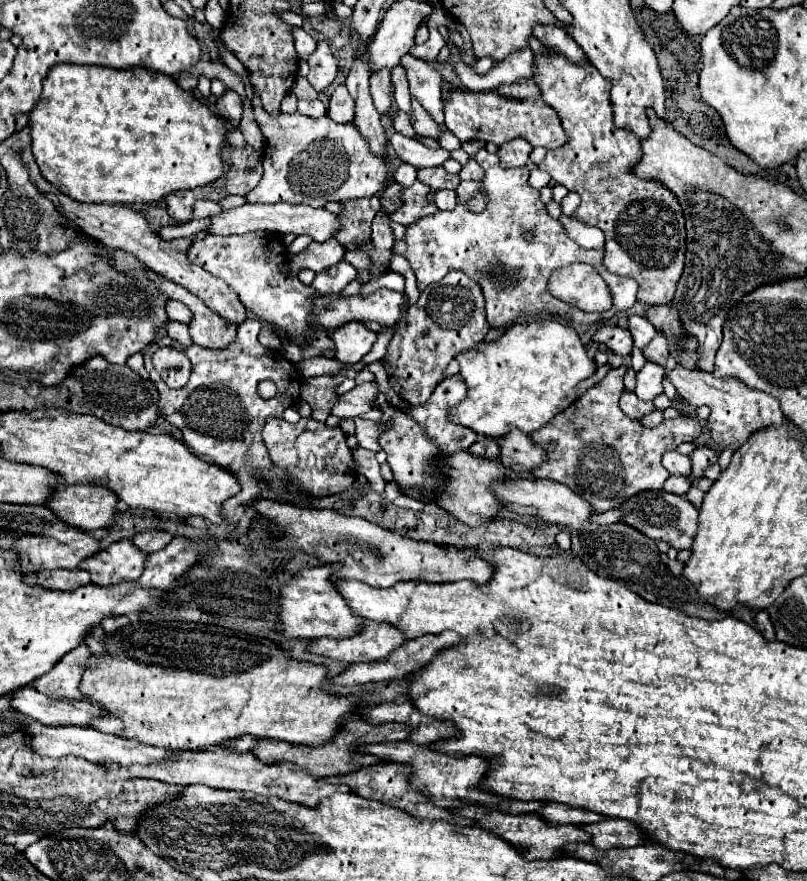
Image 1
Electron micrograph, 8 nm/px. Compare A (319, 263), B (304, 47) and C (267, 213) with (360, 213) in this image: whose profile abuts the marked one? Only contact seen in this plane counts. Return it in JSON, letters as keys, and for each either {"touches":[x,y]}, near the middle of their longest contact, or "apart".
{"A":{"touches":[339,241]},"B":"apart","C":{"touches":[342,224]}}

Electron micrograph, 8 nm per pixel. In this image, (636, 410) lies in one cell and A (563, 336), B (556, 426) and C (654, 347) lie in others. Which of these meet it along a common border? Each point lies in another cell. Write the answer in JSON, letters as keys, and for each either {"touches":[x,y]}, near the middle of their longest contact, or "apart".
{"A":"apart","B":{"touches":[623,411]},"C":"apart"}

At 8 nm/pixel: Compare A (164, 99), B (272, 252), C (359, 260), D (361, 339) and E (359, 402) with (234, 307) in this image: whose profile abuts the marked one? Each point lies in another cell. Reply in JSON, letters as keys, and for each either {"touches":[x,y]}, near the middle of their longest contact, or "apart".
{"A":{"touches":[65,193]},"B":{"touches":[215,277]},"C":"apart","D":"apart","E":"apart"}

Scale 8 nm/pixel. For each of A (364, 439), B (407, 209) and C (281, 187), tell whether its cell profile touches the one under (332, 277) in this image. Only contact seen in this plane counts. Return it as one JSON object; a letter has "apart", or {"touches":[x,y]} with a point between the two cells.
{"A":"apart","B":"apart","C":"apart"}

